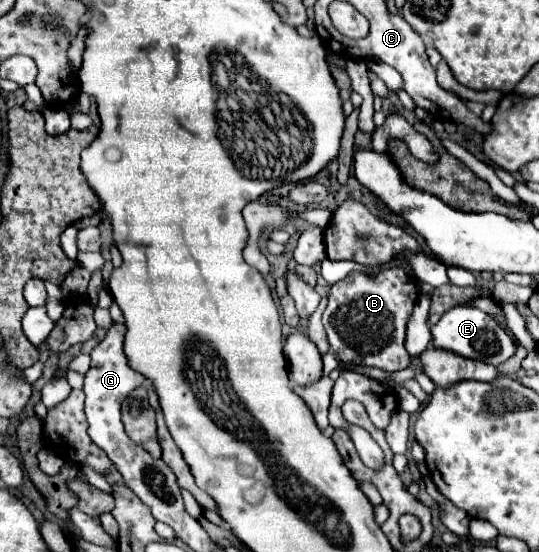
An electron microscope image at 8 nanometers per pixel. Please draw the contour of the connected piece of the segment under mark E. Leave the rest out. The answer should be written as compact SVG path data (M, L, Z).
M458 305L446 311L440 317L440 321L432 327L432 337L434 337L434 345L440 349L448 349L460 353L462 357L484 361L496 367L516 353L512 337L490 315L476 309L474 305Z

